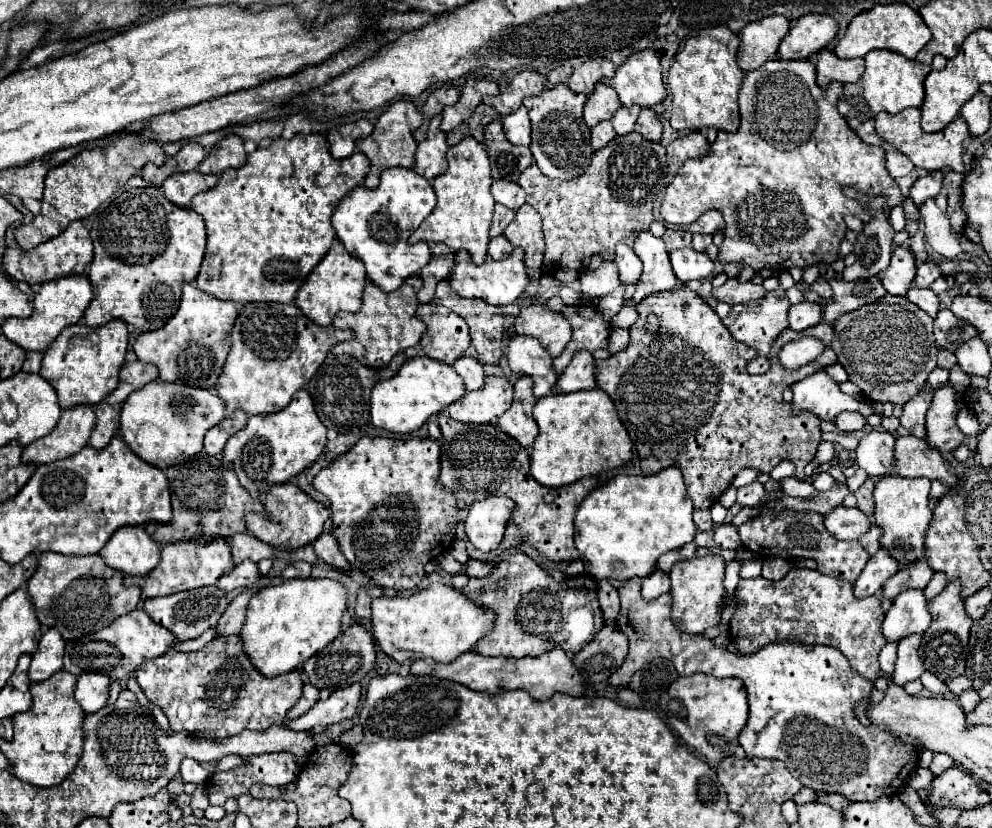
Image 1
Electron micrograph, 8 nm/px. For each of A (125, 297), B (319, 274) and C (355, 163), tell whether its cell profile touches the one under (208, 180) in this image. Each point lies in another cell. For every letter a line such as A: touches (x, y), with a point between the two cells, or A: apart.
A: touches (172, 202)
B: apart
C: touches (203, 191)

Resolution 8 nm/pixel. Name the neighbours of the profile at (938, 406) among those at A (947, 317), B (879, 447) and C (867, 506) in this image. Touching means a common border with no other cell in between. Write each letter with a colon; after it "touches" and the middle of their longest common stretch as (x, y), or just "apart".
A: apart
B: apart
C: apart

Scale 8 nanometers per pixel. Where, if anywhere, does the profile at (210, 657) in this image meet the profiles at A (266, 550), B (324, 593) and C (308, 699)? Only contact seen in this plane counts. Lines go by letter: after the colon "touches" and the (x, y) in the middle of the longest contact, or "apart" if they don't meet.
A: apart
B: touches (256, 667)
C: touches (295, 702)

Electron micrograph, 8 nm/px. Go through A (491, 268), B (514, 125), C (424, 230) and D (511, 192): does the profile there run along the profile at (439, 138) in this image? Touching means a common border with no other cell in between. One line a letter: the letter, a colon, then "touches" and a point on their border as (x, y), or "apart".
A: apart
B: apart
C: touches (446, 165)
D: apart

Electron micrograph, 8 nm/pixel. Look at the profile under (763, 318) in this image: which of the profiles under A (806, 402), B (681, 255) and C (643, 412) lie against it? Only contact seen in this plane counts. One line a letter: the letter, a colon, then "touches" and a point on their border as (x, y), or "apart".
A: apart
B: apart
C: touches (737, 339)

